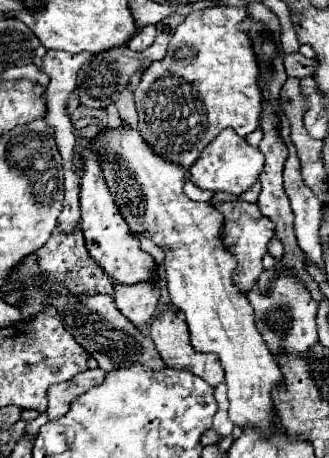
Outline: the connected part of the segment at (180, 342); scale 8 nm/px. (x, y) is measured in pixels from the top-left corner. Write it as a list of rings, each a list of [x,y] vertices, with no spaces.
[[[165,311],[161,313],[153,323],[151,323],[151,339],[161,355],[161,359],[165,361],[165,365],[169,369],[183,369],[183,371],[191,371],[195,373],[197,377],[201,377],[203,381],[207,381],[211,387],[217,387],[221,381],[223,381],[223,367],[219,365],[217,357],[215,355],[205,355],[205,353],[197,353],[193,347],[191,347],[191,341],[189,341],[189,329],[187,329],[187,323],[185,319],[179,315],[179,313],[173,313],[173,311]]]

